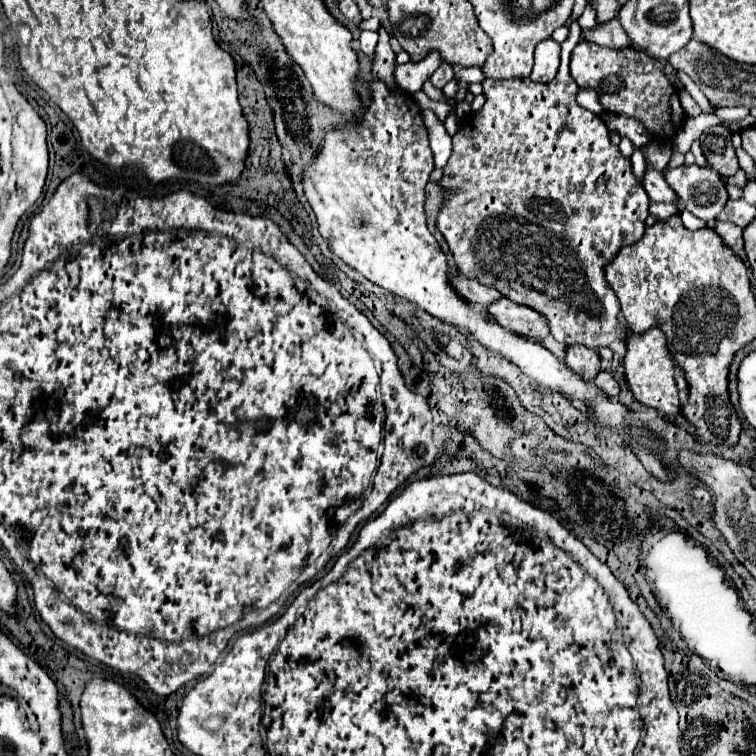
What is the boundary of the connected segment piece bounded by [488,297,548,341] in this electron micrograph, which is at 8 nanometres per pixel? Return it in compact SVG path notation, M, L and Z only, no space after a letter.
M506 297L488 305L488 315L498 325L502 325L522 337L540 341L542 337L548 335L548 325L540 317L540 313L536 313L534 309L528 309L524 305L516 305L514 301L508 301Z

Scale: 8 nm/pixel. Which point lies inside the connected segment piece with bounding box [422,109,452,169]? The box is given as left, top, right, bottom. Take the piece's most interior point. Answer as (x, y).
(441, 144)

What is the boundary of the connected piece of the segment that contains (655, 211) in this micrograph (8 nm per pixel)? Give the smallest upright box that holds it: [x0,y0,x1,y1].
[650,203,678,221]

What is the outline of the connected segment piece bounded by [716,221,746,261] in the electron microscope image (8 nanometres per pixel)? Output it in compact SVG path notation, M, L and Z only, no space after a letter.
M718 221L716 223L716 233L720 235L722 243L728 245L728 249L732 249L742 261L746 261L746 253L744 253L744 243L742 243L742 229L732 225L732 223L724 223Z

